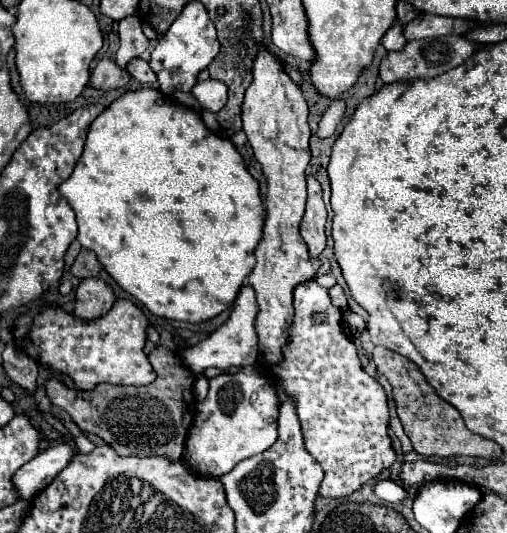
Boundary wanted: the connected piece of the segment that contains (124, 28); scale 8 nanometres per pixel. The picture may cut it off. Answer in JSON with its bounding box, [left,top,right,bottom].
[115,16,149,70]

